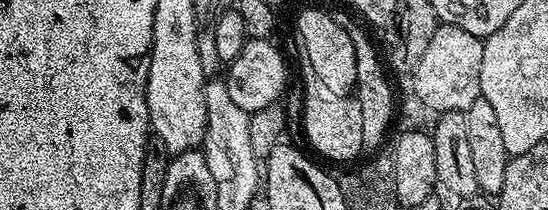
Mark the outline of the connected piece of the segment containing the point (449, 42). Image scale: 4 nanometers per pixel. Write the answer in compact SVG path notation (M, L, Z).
M437 24L433 37L430 39L422 59L418 59L418 67L410 75L412 93L428 109L433 109L433 114L464 113L480 95L480 76L482 75L482 51L484 42L470 31L462 31L457 25Z

